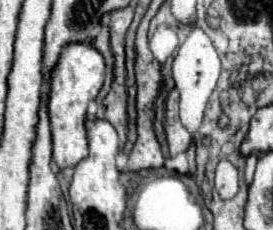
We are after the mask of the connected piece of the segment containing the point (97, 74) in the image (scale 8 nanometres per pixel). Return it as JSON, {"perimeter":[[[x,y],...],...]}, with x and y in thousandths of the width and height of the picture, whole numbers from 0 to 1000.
{"perimeter":[[[245,191],[216,243],[216,278],[187,304],[187,374],[172,478],[187,487],[187,574],[194,574],[194,696],[209,730],[282,722],[319,678],[319,461],[355,426],[385,348],[385,270],[341,191]]]}

